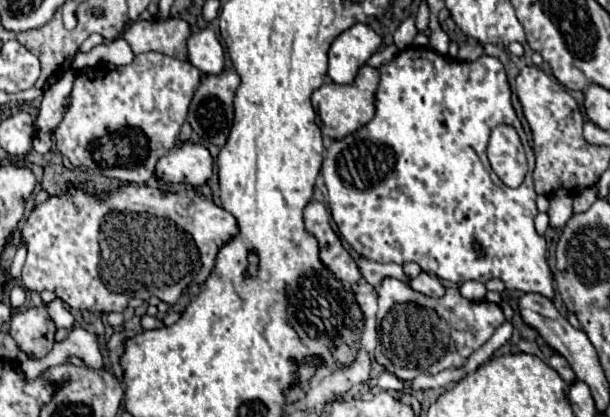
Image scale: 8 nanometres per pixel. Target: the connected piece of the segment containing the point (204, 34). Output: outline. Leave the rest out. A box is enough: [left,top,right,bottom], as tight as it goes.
[187,29,225,75]

